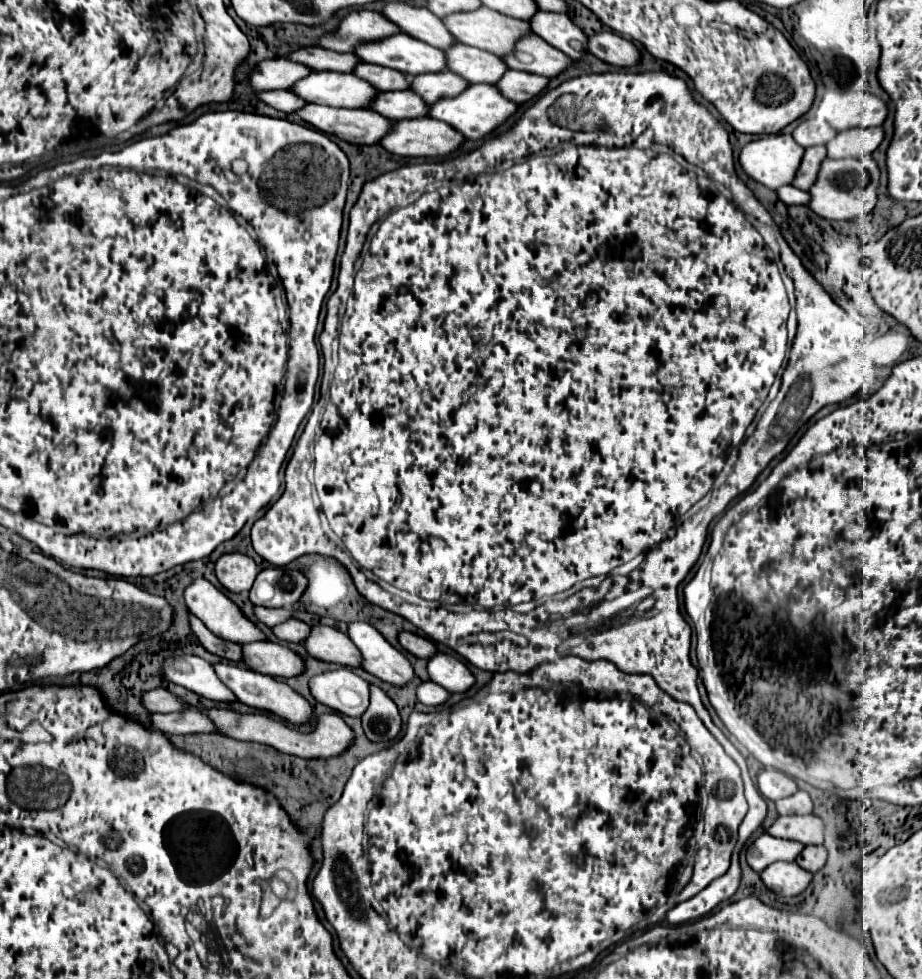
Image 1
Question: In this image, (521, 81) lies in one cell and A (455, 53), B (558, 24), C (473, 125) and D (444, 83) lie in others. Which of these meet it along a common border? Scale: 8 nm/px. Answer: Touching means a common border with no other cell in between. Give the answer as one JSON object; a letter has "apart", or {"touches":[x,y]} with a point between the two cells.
{"A":{"touches":[502,76]},"B":"apart","C":{"touches":[504,96]},"D":"apart"}

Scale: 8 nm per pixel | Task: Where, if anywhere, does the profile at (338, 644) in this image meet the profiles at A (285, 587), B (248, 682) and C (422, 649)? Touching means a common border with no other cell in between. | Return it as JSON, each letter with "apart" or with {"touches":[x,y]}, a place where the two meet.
{"A":"apart","B":"apart","C":"apart"}

